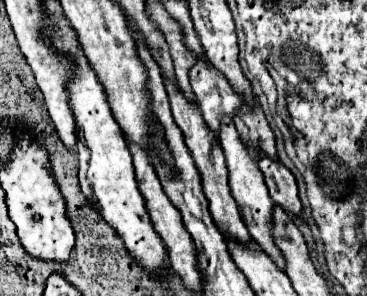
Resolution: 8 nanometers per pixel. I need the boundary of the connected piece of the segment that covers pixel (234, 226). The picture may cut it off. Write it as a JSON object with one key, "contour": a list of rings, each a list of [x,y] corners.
{"contour":[[[164,80],[164,86],[166,86],[166,92],[168,92],[168,98],[170,98],[170,106],[172,106],[172,114],[174,114],[174,120],[176,124],[180,126],[180,130],[184,132],[184,140],[186,140],[186,146],[202,174],[202,186],[204,186],[204,194],[210,202],[210,214],[216,222],[216,226],[220,228],[220,232],[228,232],[232,234],[236,240],[242,240],[242,242],[248,242],[250,236],[248,236],[248,230],[244,228],[244,222],[240,218],[240,212],[238,212],[238,206],[230,194],[230,188],[228,188],[228,170],[226,170],[226,162],[224,162],[224,154],[222,154],[222,148],[220,148],[220,142],[218,142],[218,136],[212,136],[212,130],[204,124],[204,118],[202,118],[202,112],[198,108],[196,102],[190,102],[184,92],[178,88],[178,84],[168,84],[168,80]]]}

